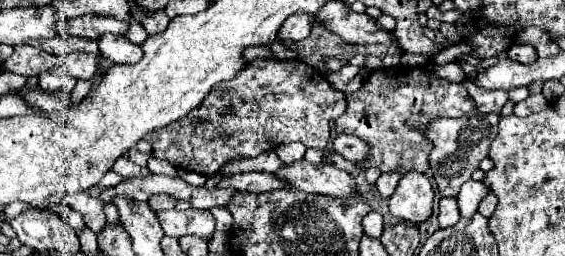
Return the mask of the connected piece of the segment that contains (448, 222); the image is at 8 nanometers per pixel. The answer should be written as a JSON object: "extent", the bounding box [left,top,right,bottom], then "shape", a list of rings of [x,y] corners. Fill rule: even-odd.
{"extent":[439,197,459,227],"shape":[[[443,197],[441,201],[439,201],[439,225],[441,227],[451,227],[451,225],[455,225],[457,221],[459,221],[459,209],[457,209],[457,201],[455,199],[447,199],[447,197]]]}

